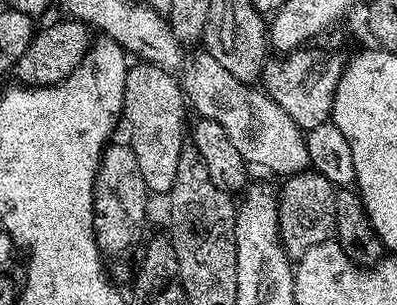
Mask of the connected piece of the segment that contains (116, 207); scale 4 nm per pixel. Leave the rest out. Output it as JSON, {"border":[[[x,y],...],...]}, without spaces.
{"border":[[[129,144],[107,145],[102,152],[102,162],[94,184],[94,238],[99,251],[107,258],[118,257],[121,253],[128,252],[138,240],[139,242],[143,240],[142,228],[146,225],[146,197],[148,198],[148,190],[144,183],[144,175],[140,175],[140,166],[136,164],[136,155]]]}

